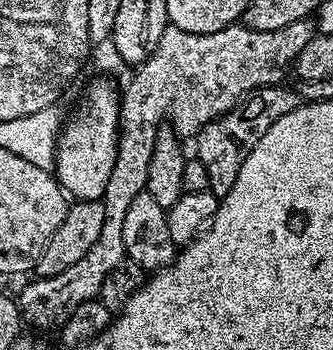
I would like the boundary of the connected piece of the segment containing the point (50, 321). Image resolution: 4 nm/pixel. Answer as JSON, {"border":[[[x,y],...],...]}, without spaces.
{"border":[[[309,21],[288,24],[288,28],[280,28],[276,32],[256,32],[244,24],[225,26],[220,32],[207,34],[193,34],[184,32],[175,26],[166,25],[164,36],[160,36],[160,44],[156,44],[153,52],[146,57],[146,61],[137,67],[138,70],[130,78],[130,83],[120,94],[118,103],[118,151],[116,162],[112,164],[112,176],[108,176],[108,188],[104,188],[101,196],[104,208],[104,228],[100,228],[100,236],[96,236],[96,244],[84,252],[81,260],[76,260],[72,268],[64,268],[64,272],[56,272],[56,276],[47,278],[35,277],[19,294],[16,301],[23,323],[35,326],[38,330],[50,330],[61,327],[68,320],[72,308],[82,304],[84,300],[97,298],[100,284],[104,284],[104,276],[116,268],[126,257],[124,248],[124,212],[128,212],[132,200],[140,196],[146,189],[148,180],[148,160],[152,160],[154,136],[158,133],[162,122],[167,118],[175,134],[183,140],[193,139],[198,131],[203,130],[212,120],[222,117],[234,106],[237,106],[246,95],[258,90],[262,86],[277,86],[291,69],[300,48],[308,44],[316,30],[310,27]]]}

